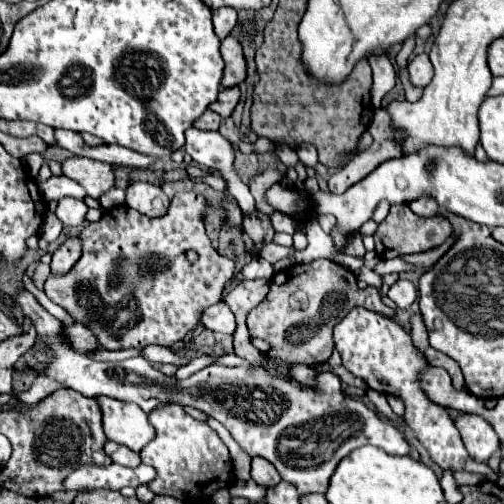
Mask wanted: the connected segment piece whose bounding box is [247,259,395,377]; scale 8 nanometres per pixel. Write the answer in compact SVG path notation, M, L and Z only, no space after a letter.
M315 259L309 265L291 265L285 271L275 273L267 297L247 315L247 327L251 337L271 343L269 357L279 365L267 365L267 369L275 369L289 377L289 371L283 367L285 363L319 365L331 357L333 327L355 307L395 317L395 311L383 305L377 289L357 287L357 277L351 270L329 259Z

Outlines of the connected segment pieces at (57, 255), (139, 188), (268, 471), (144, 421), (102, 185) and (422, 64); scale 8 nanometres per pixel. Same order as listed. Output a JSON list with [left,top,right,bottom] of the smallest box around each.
[[51,235,81,275],[127,181,169,217],[251,457,281,487],[97,397,153,451],[63,157,115,199],[409,53,433,87]]

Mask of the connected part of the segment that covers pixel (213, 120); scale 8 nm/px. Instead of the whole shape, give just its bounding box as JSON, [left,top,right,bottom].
[193,109,221,131]

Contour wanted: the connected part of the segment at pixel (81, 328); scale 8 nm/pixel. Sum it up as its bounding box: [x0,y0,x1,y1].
[65,321,101,355]

